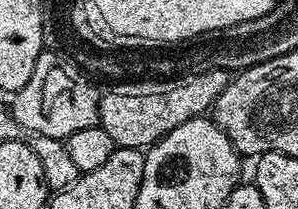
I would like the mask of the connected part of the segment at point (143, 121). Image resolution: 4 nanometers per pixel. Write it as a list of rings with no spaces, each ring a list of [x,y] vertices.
[[[203,69],[174,76],[162,84],[166,84],[162,89],[149,89],[146,93],[102,92],[97,119],[101,129],[111,135],[114,146],[144,150],[175,131],[179,123],[208,114],[229,80],[230,74],[224,69]]]

